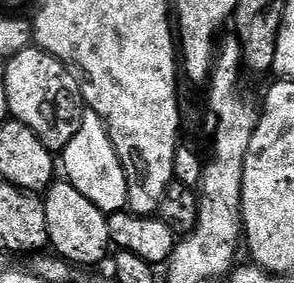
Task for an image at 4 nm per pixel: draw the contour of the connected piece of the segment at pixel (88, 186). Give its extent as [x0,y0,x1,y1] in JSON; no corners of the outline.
[60,109,127,216]

